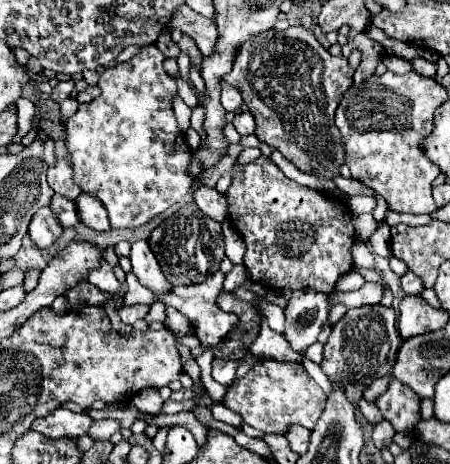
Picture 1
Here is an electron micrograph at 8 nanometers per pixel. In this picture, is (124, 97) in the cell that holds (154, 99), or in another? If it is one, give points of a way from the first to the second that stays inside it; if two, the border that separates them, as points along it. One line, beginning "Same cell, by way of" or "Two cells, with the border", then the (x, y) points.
Same cell, by way of (139, 103)

